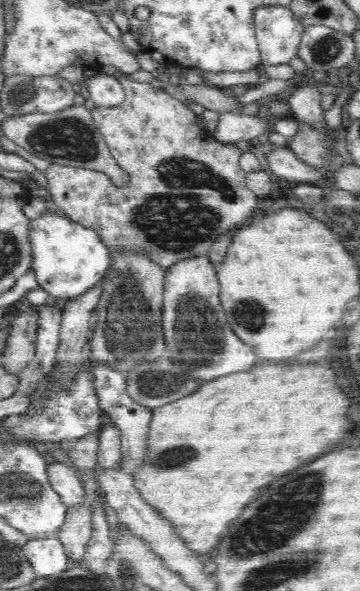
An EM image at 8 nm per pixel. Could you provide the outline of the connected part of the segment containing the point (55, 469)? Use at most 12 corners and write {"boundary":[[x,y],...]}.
{"boundary":[[53,461],[47,473],[66,507],[86,501],[72,468]]}

